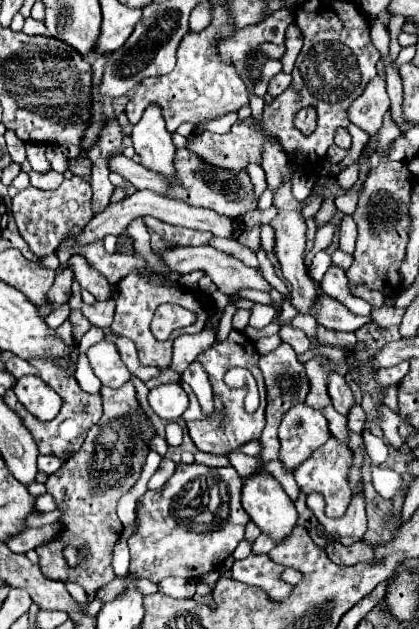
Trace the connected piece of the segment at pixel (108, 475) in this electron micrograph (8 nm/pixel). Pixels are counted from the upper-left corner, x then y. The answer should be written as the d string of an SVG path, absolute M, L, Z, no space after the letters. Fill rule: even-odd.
M127 381L119 389L103 387L101 397L103 417L89 429L81 449L69 461L65 461L57 473L49 475L45 483L47 493L53 495L57 509L61 511L61 533L55 539L37 547L41 573L45 577L57 577L61 581L79 583L89 593L89 599L95 597L95 591L103 583L115 577L111 569L111 553L123 529L117 517L117 501L139 479L141 469L145 465L145 457L149 453L139 425L141 421L149 423L149 417L137 401L135 385ZM73 529L79 533L75 533ZM67 545L75 547L77 551L87 551L87 555L79 557L79 563L75 567L69 567L63 557L63 549Z

